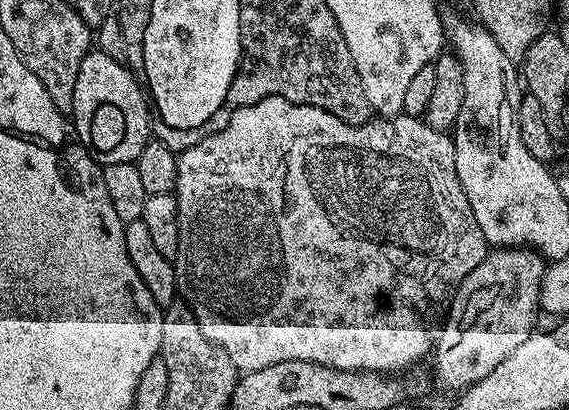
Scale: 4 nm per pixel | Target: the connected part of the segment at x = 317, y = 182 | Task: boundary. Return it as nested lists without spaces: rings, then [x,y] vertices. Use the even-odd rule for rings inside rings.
[[[273,95],[267,99],[261,99],[259,103],[253,103],[247,107],[236,109],[232,117],[216,133],[204,137],[196,145],[186,148],[178,155],[178,172],[176,173],[176,185],[173,192],[174,200],[178,203],[178,224],[180,225],[180,249],[176,249],[176,257],[172,260],[174,264],[174,276],[178,282],[178,295],[184,300],[187,307],[194,312],[194,319],[200,325],[204,337],[212,345],[224,349],[232,361],[232,365],[238,368],[239,372],[255,371],[265,369],[267,365],[276,365],[279,361],[306,361],[315,363],[321,367],[335,367],[341,371],[380,371],[383,373],[402,373],[413,368],[422,358],[429,356],[436,346],[438,332],[444,322],[444,316],[454,298],[454,292],[484,261],[488,253],[488,244],[480,225],[476,225],[476,217],[472,213],[472,205],[464,193],[464,185],[460,185],[460,177],[456,173],[456,157],[454,156],[454,141],[447,132],[437,131],[428,126],[421,118],[414,118],[405,114],[393,117],[374,117],[368,123],[360,125],[348,125],[340,117],[328,113],[324,109],[316,109],[312,105],[293,103],[279,95]]]

